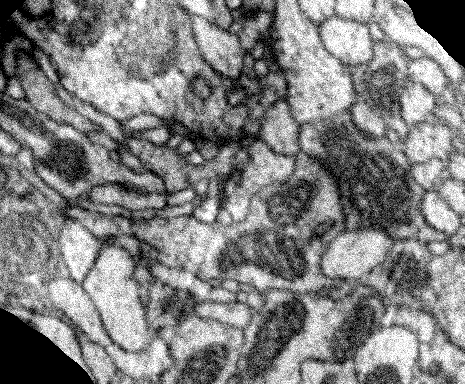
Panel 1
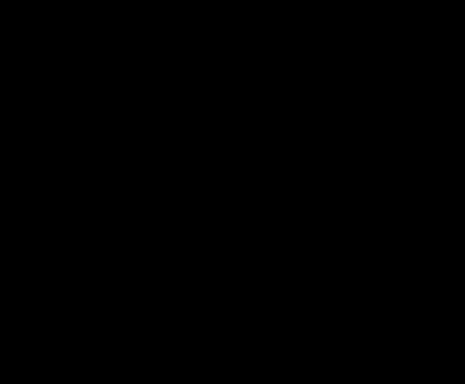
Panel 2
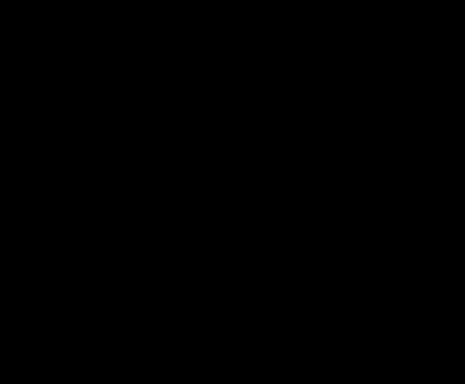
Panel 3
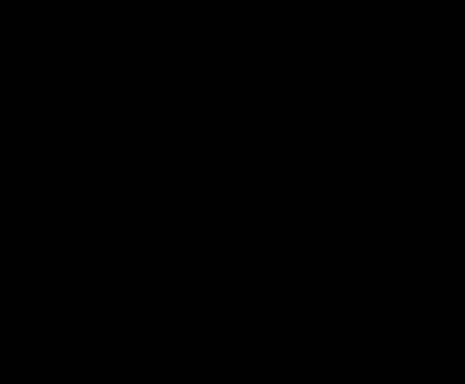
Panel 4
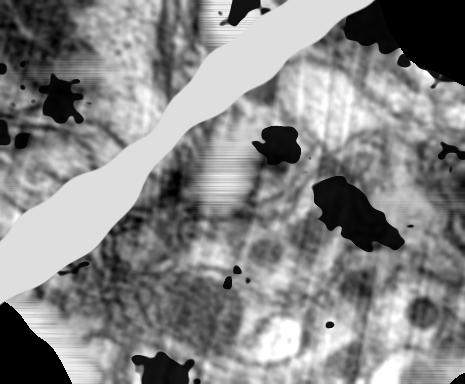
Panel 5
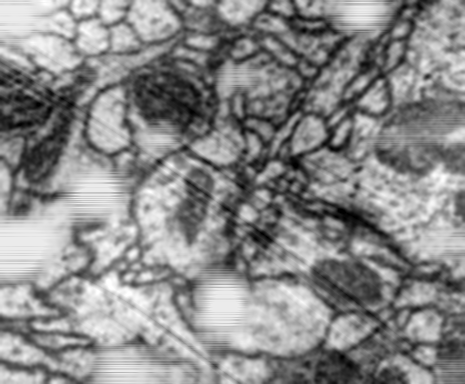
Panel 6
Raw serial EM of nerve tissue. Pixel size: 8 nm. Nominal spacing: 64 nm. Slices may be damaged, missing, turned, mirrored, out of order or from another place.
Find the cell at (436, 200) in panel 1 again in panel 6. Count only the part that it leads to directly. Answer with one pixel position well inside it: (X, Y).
(52, 54)

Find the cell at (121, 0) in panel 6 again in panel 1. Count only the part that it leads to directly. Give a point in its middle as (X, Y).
(460, 167)

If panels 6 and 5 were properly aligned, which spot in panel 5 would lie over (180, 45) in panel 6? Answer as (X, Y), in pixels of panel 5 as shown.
(151, 330)

